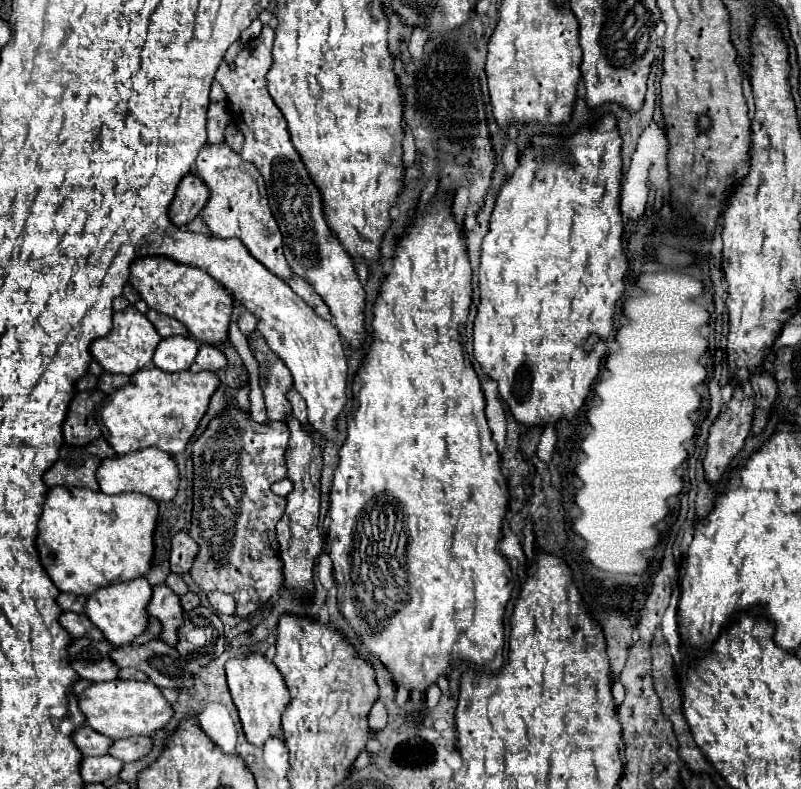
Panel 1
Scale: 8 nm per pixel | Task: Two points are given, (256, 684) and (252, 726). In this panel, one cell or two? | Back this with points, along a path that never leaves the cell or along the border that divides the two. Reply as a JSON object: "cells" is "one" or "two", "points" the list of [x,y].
{"cells":"one","points":[[255,730]]}

